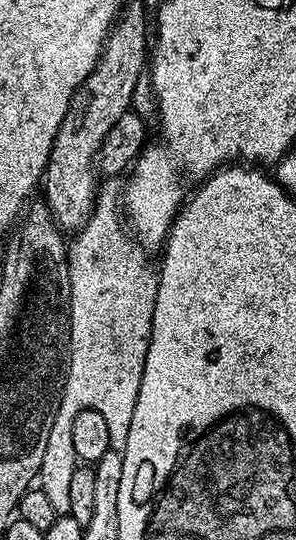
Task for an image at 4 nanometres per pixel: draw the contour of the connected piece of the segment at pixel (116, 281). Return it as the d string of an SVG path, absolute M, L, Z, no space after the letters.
M109 178L105 180L106 184L100 185L99 191L95 196L93 211L89 214L89 219L81 225L77 236L68 245L69 249L69 277L71 278L71 302L69 303L69 347L67 349L67 371L63 376L63 387L61 395L55 405L54 423L51 425L49 438L47 439L46 449L43 454L43 462L37 475L39 488L47 496L47 500L57 516L67 516L71 510L71 478L74 477L79 461L75 454L75 446L72 445L71 433L72 423L75 414L79 414L83 410L95 410L99 414L103 414L103 419L107 422L107 430L110 431L111 442L109 447L114 452L124 453L127 446L128 431L131 428L131 414L135 414L135 402L139 398L139 386L143 382L143 370L145 369L145 359L147 358L147 350L149 349L149 339L151 338L151 330L153 329L153 311L157 305L157 286L151 279L145 277L145 260L141 257L141 252L137 248L129 249L121 245L121 220L117 217L117 204L119 208L119 197L123 192L123 184L120 179Z

